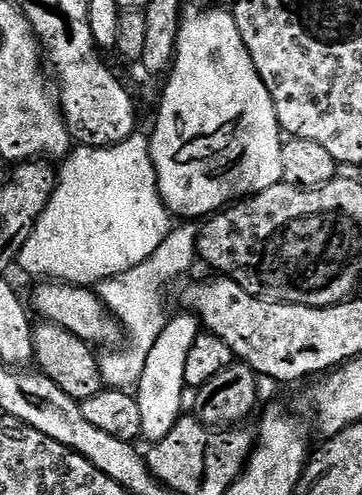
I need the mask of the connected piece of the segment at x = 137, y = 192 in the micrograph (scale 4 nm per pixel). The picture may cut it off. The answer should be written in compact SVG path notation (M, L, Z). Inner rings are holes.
M136 131L124 139L124 143L103 149L75 148L61 165L56 173L54 194L48 199L48 207L44 207L32 235L28 235L18 253L17 268L22 268L33 279L94 287L124 271L132 271L132 267L144 263L144 259L148 259L160 243L164 243L172 228L172 214L162 202L158 190L158 176L150 158L150 138L145 132Z

